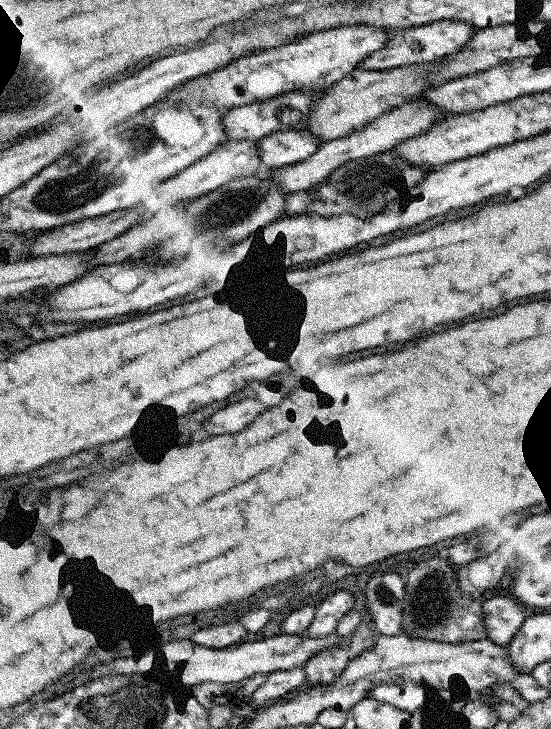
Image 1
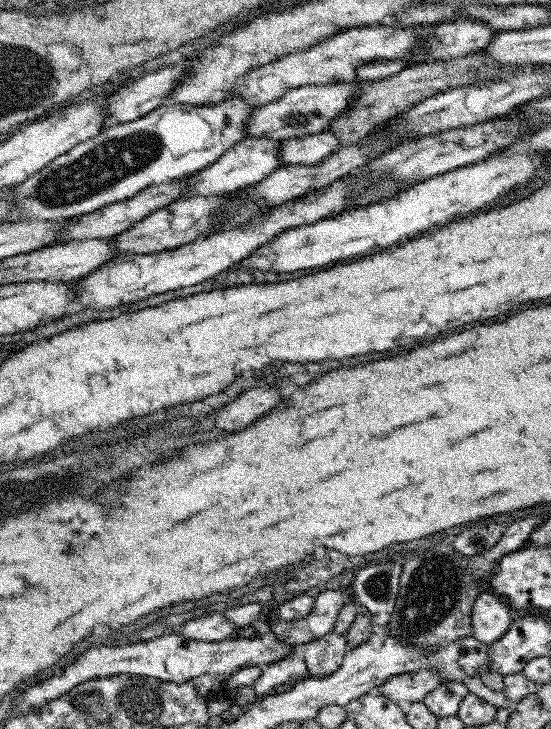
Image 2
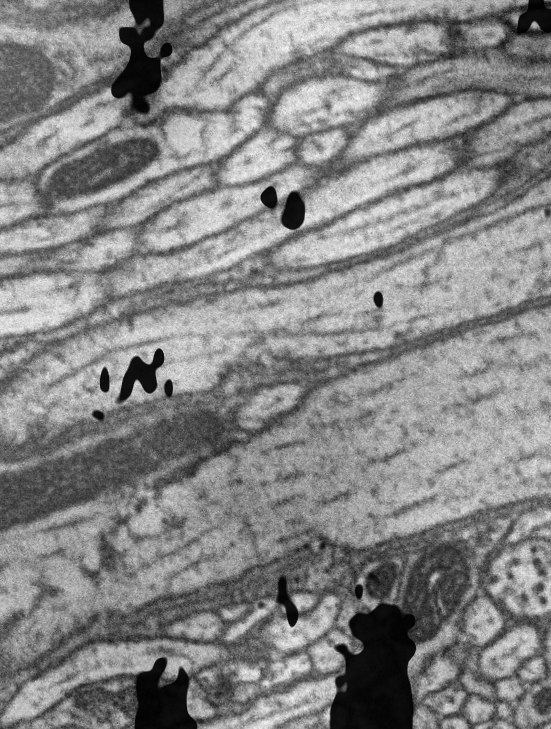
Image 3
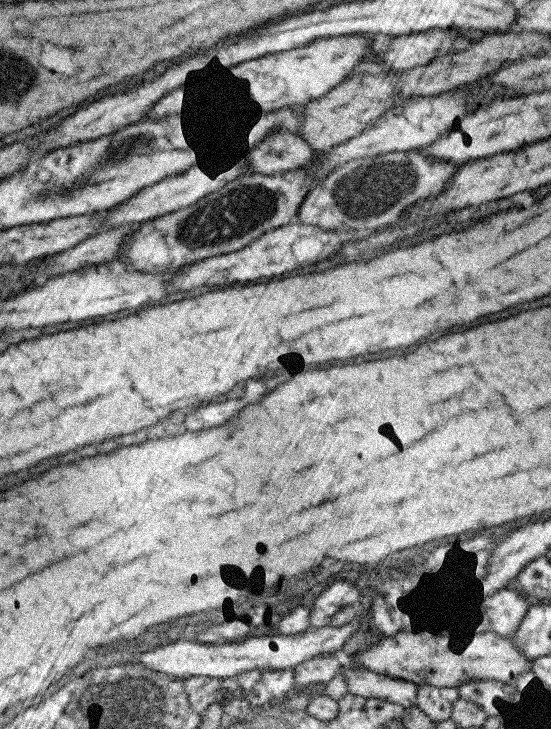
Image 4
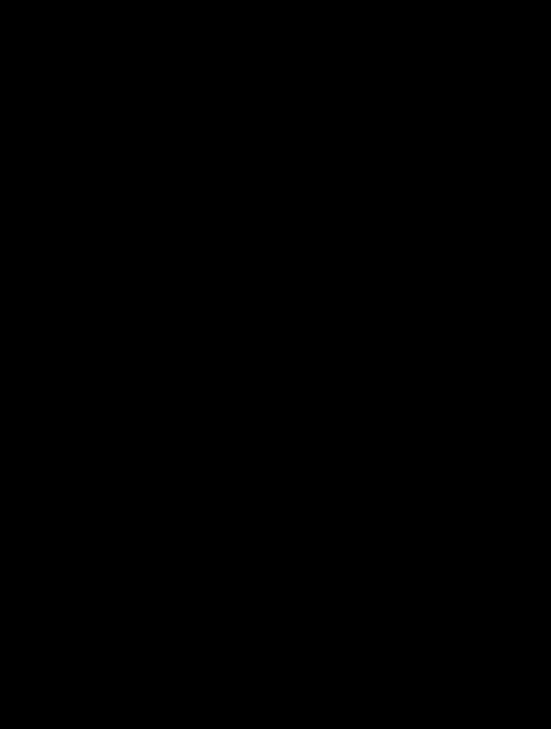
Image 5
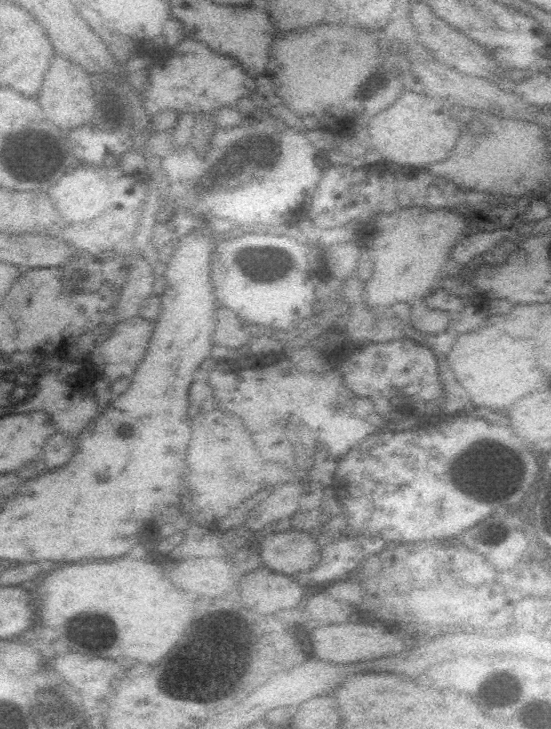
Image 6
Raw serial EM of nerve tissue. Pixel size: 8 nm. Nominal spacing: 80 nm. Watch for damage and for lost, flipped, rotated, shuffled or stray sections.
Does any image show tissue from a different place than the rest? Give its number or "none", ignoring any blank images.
6

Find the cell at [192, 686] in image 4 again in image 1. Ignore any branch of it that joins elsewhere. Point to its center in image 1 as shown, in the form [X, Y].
[206, 694]

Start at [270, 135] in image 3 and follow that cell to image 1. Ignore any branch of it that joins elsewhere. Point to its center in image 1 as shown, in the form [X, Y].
[231, 159]

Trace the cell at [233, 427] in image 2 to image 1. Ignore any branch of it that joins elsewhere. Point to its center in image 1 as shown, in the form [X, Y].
[230, 420]

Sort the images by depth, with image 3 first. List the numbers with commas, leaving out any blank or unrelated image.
3, 2, 1, 4

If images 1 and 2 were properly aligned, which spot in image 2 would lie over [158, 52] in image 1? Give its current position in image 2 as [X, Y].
[163, 57]

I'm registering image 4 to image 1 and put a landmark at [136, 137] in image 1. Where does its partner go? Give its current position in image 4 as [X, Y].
[142, 141]

